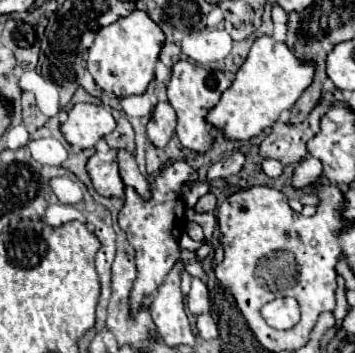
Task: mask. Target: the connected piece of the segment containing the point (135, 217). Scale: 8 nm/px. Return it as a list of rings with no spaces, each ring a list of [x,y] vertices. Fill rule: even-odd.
[[[180,160],[180,162],[174,162],[172,166],[164,168],[156,176],[156,180],[150,184],[150,188],[152,188],[150,200],[142,200],[136,194],[136,190],[132,190],[130,186],[126,188],[126,200],[118,214],[118,224],[126,232],[128,242],[136,250],[138,276],[130,290],[130,310],[132,312],[138,312],[144,298],[152,296],[158,290],[158,286],[164,282],[164,278],[168,276],[168,272],[174,268],[174,264],[180,258],[178,240],[180,240],[180,236],[184,232],[184,224],[186,224],[186,218],[184,218],[186,202],[182,200],[180,186],[184,182],[194,182],[196,178],[198,178],[198,172],[192,170],[184,160]]]

